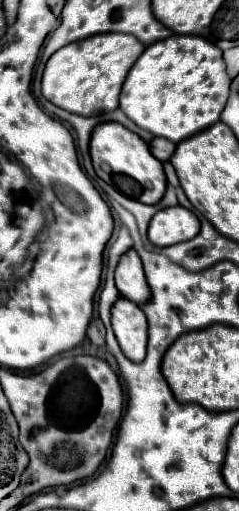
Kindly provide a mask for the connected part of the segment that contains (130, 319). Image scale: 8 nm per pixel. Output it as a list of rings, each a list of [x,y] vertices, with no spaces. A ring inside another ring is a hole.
[[[121,297],[111,309],[111,321],[123,355],[133,363],[141,363],[147,349],[147,319],[141,307]]]

